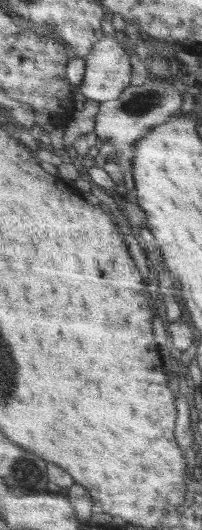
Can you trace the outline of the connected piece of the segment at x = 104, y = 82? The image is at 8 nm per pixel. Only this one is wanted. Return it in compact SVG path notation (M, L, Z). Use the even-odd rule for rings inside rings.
M105 35L85 56L84 78L80 92L90 100L104 102L116 100L130 85L132 67L126 51L116 41L115 35Z

